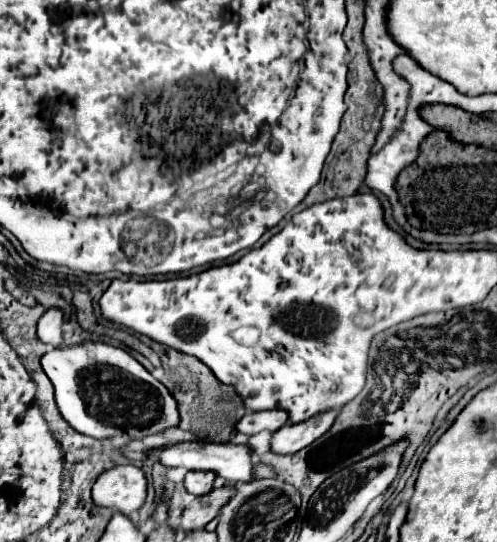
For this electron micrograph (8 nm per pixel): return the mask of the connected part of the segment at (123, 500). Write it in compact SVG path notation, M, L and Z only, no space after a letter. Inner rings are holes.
M117 465L111 471L99 475L93 485L93 501L101 507L113 507L115 511L129 515L137 511L147 495L147 481L139 467Z

